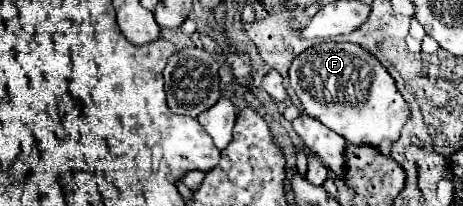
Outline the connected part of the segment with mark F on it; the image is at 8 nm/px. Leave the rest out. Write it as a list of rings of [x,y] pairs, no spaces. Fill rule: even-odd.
[[[348,42],[316,44],[292,60],[288,76],[290,76],[290,86],[296,90],[304,106],[304,112],[320,120],[336,134],[344,136],[348,142],[372,144],[372,146],[380,146],[382,140],[394,142],[400,138],[400,130],[410,118],[410,106],[406,104],[404,96],[398,92],[394,78],[386,72],[386,68],[380,64],[380,60],[374,54],[370,54],[358,44],[348,44]]]

